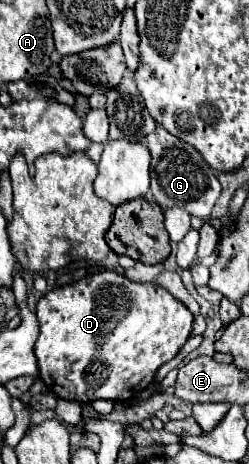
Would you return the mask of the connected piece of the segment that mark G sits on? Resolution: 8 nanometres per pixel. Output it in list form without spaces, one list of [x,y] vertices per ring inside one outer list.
[[[162,126],[156,128],[150,136],[146,136],[148,150],[152,154],[152,184],[150,190],[154,194],[154,200],[162,208],[172,208],[180,206],[184,208],[190,216],[198,216],[208,220],[218,196],[220,196],[220,182],[216,178],[216,172],[202,160],[202,156],[186,142],[178,140],[170,132],[166,132]]]

